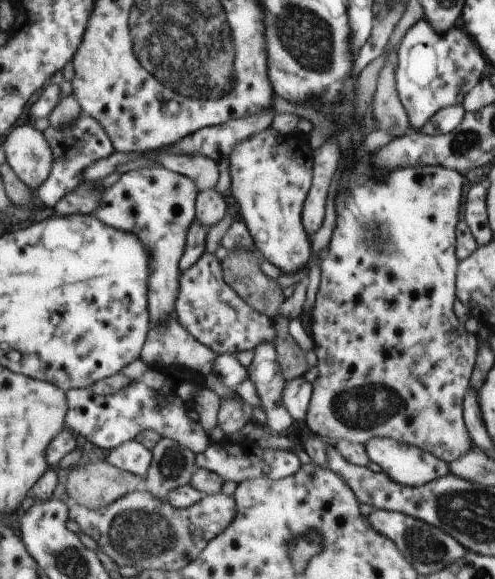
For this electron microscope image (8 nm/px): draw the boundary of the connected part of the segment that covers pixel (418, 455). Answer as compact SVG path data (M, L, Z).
M392 438L369 439L364 447L369 460L381 466L382 472L387 474L393 482L399 482L403 486L430 484L434 480L440 480L441 477L448 476L451 473L451 468L447 462L428 453L427 450L406 445L404 442Z

